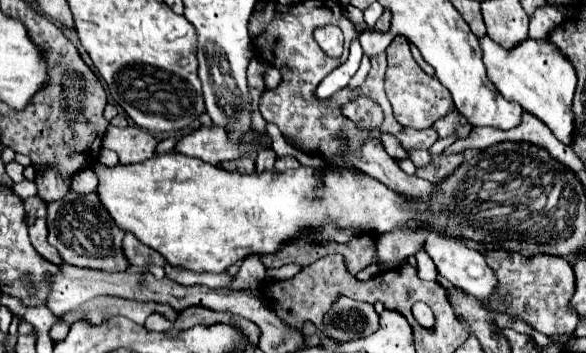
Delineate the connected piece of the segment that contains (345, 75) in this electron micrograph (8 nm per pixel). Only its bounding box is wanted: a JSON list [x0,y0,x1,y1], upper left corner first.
[315,39,363,99]

